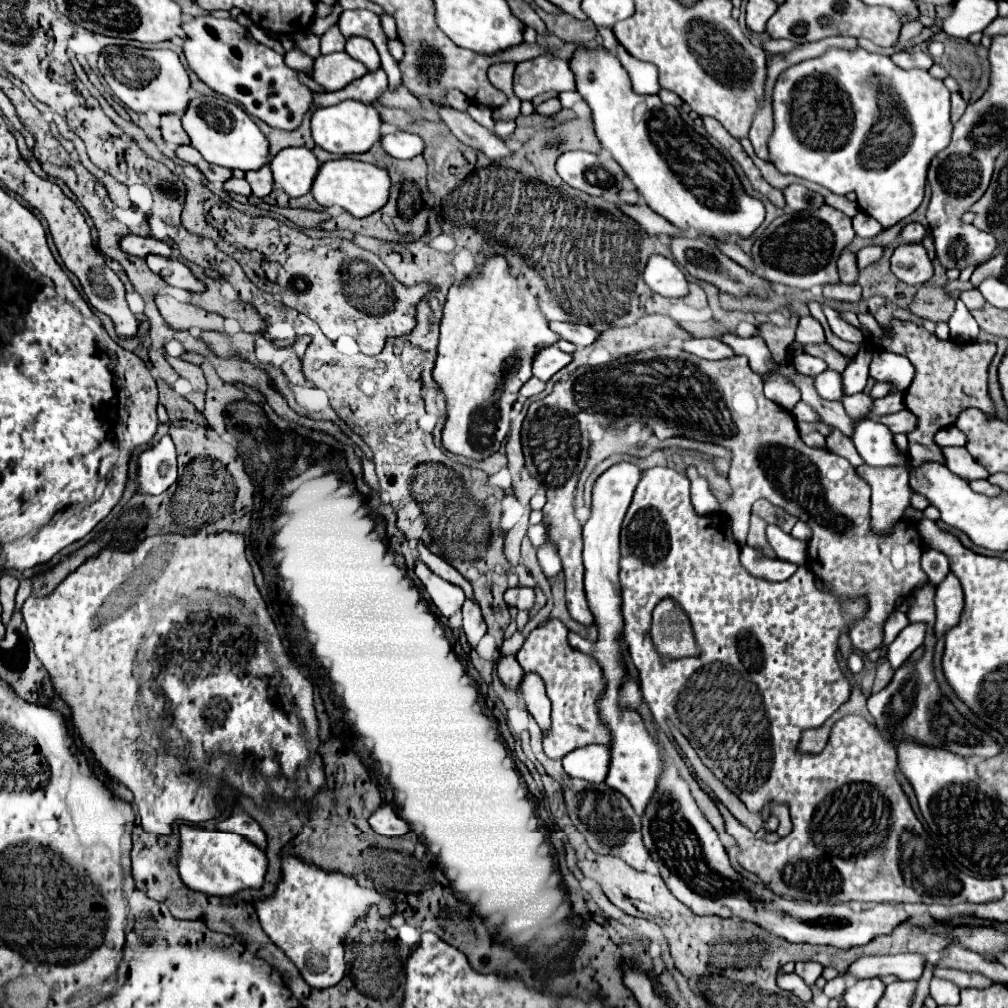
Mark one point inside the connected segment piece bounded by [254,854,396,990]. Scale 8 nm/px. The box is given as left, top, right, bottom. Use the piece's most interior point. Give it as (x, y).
(312, 909)

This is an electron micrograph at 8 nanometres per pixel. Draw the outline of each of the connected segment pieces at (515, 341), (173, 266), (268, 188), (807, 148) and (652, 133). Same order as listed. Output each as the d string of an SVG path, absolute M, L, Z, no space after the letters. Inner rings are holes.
M490 254L474 278L456 282L444 304L438 360L434 366L434 380L448 398L448 420L442 432L444 448L456 456L472 460L492 456L508 434L510 410L518 400L520 388L532 378L534 356L542 348L554 346L558 340L560 336L550 330L550 320L542 314L538 298L510 274L504 254Z
M146 256L146 262L150 266L152 272L156 272L158 276L162 276L170 286L176 288L184 288L190 292L204 292L206 284L202 280L198 280L192 270L182 264L180 260L170 260L164 256Z
M268 166L260 168L260 172L246 172L246 180L250 182L252 192L254 192L256 198L264 198L272 192L274 178L272 178L272 172L270 172Z
M828 48L822 56L812 58L812 60L804 60L796 66L786 68L774 86L774 130L768 138L768 162L774 164L782 174L794 174L800 176L804 180L822 184L824 188L832 190L834 194L848 194L848 192L856 192L858 194L858 206L860 210L864 210L866 214L870 214L872 218L876 218L884 228L890 228L894 224L898 224L900 220L908 218L922 202L924 198L924 188L926 188L926 170L930 160L944 150L950 144L950 134L952 134L952 122L950 122L950 90L944 86L944 80L934 78L928 70L920 70L920 68L912 68L912 70L902 70L898 68L890 56L886 54L878 54L878 52L868 52L864 48L856 48L856 50L844 50L844 48Z
M602 46L578 48L572 58L572 70L576 72L578 92L582 94L582 98L588 102L592 110L594 130L600 144L624 168L624 172L630 176L640 196L656 214L666 218L670 224L674 224L682 232L692 228L698 236L710 238L710 240L750 238L756 232L756 228L766 218L764 204L758 198L752 198L746 194L732 164L704 136L700 136L692 126L682 122L680 112L674 106L662 104L658 96L636 94L632 90L630 78L624 66L620 64L620 60ZM590 72L594 76L592 80L588 78Z

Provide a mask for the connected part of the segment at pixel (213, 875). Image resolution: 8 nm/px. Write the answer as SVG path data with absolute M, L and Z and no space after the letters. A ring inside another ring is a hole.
M180 824L178 872L182 882L192 890L210 896L232 896L238 890L262 886L266 874L266 856L262 848L240 834Z

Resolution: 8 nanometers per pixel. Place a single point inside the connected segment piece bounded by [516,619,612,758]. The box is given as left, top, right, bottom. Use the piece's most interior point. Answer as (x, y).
(576, 722)

